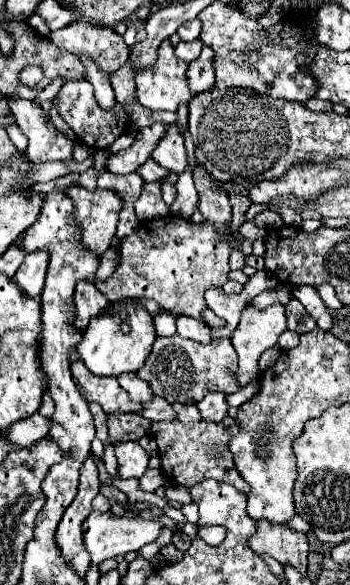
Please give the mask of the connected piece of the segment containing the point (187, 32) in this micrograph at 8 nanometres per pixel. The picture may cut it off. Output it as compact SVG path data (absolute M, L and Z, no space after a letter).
M196 18L196 20L190 20L190 22L182 24L182 28L178 28L176 34L178 34L180 40L184 40L184 42L192 42L192 40L196 40L198 34L200 34L200 20Z

